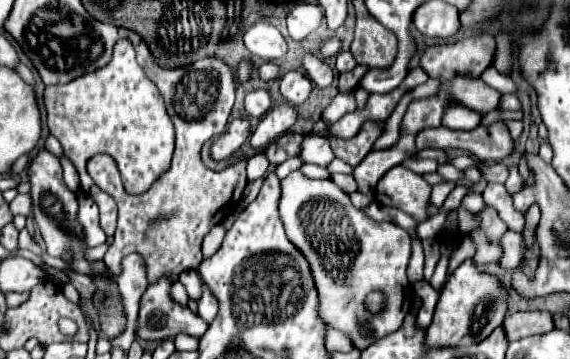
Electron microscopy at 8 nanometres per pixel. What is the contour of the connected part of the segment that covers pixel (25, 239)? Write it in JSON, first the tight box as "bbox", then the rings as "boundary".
{"bbox":[18,228,42,256],"boundary":[[[23,228],[19,232],[18,247],[20,249],[26,249],[26,250],[32,251],[38,256],[42,255],[42,250],[40,246],[34,240],[33,236],[30,235],[30,233],[26,228]]]}

